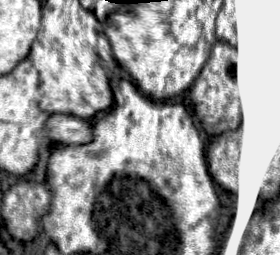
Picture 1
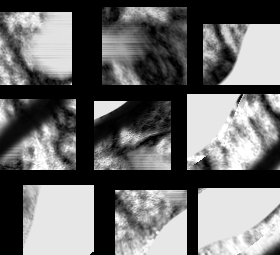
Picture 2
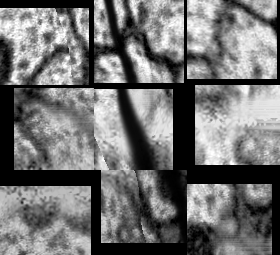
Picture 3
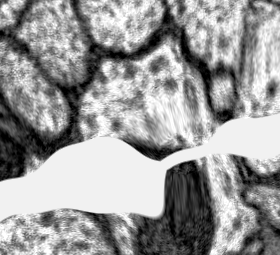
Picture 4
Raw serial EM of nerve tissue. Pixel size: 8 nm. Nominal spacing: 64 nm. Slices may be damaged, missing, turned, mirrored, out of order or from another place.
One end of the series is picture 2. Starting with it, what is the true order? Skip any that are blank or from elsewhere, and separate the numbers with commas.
2, 4, 3, 1

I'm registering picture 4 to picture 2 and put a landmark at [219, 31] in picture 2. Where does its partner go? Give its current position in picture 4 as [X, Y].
[164, 0]

